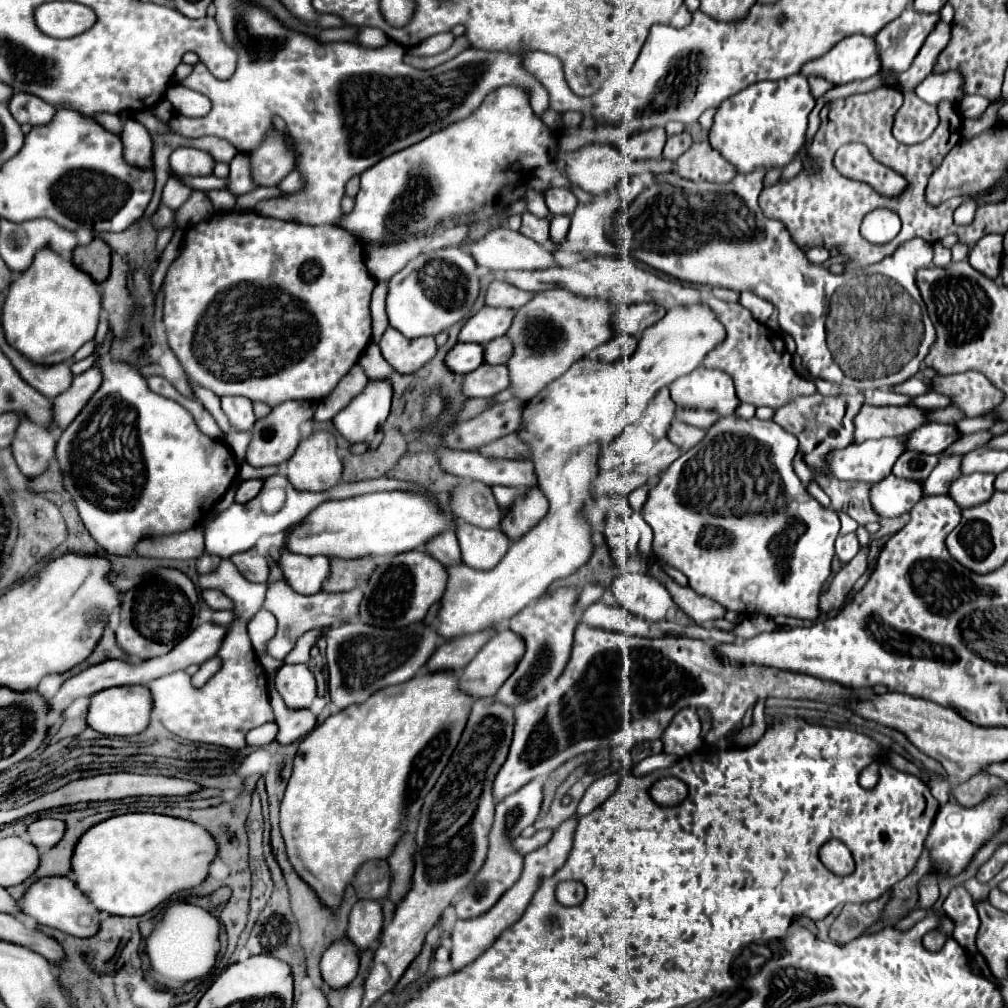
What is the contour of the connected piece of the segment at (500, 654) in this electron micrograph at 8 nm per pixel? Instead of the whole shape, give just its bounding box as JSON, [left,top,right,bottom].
[459,629,525,699]

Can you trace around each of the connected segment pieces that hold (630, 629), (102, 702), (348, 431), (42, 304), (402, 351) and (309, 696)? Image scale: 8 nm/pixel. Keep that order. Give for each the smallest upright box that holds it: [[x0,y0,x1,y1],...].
[[581,601,653,637],[87,685,151,737],[333,379,391,443],[3,247,101,363],[379,327,437,373],[273,665,317,709]]

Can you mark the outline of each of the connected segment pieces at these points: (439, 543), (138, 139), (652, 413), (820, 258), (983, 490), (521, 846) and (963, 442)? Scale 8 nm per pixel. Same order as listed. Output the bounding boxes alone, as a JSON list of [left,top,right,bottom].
[[423,531,461,565],[121,117,153,169],[643,389,675,439],[807,247,829,265],[949,473,995,509],[511,829,553,855],[945,431,991,455]]

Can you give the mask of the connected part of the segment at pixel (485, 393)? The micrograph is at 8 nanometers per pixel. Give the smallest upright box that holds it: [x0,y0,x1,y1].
[463,365,509,397]

